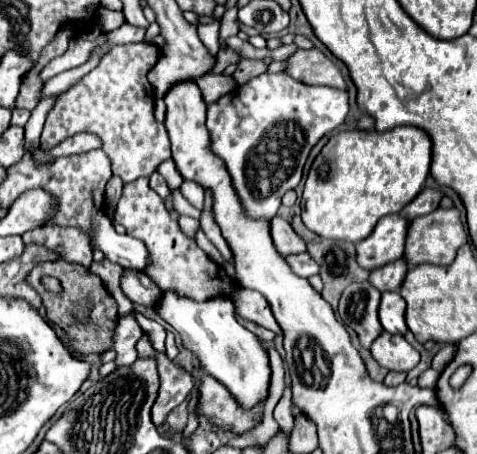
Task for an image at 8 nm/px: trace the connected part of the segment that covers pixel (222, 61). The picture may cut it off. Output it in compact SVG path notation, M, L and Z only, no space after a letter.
M233 49L219 51L219 53L217 53L217 57L215 57L215 67L213 67L209 73L213 73L213 75L217 75L217 73L223 73L223 69L225 69L227 65L231 65L231 63L237 63L237 61L239 61L239 57L237 57L237 53L233 53Z

